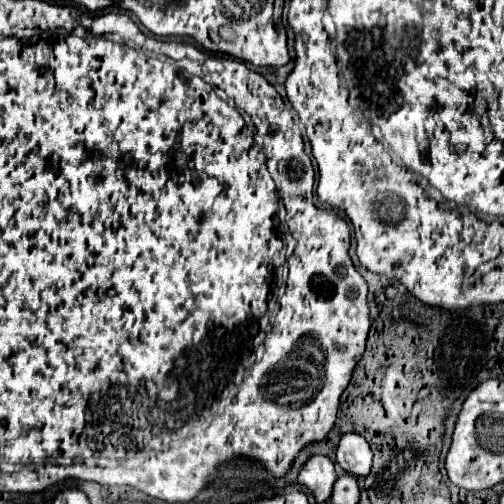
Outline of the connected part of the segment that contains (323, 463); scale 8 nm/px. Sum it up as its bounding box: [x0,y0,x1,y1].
[298,454,336,502]

